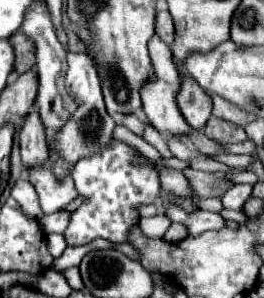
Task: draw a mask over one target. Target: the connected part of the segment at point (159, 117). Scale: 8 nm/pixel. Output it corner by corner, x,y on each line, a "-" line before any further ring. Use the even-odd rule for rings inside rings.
153,35
149,39
149,55
151,55
151,61
153,61
153,67
155,67
155,81
147,83
145,85
145,91
141,91
141,101
145,105
145,115
147,115
147,121
159,131
159,133
165,133
165,135
171,135
171,137
181,137
181,135
189,135
191,127
187,125
187,121
183,119
179,107
177,107
177,93
179,93
179,87
181,87
181,79
177,75
177,69
175,65
171,63
171,51
169,47
157,37

